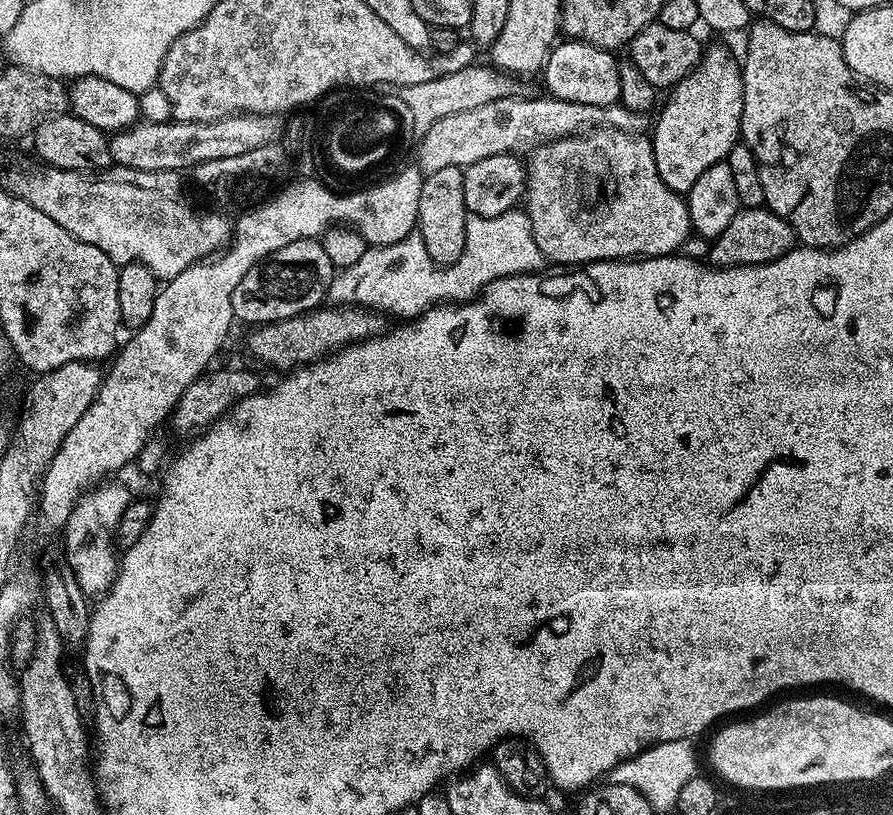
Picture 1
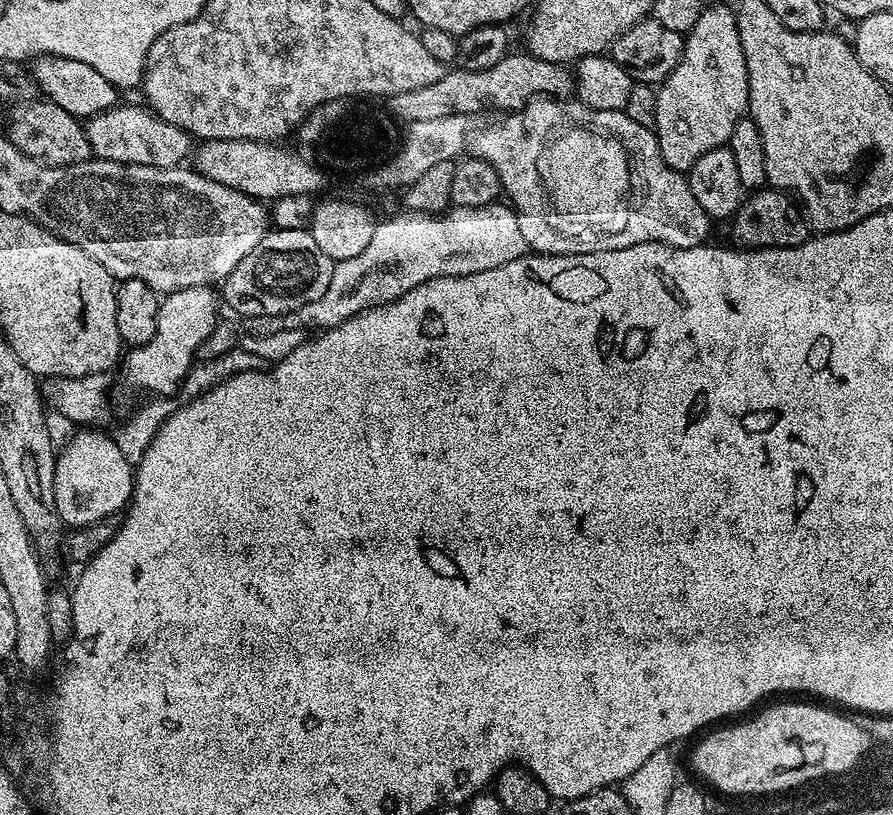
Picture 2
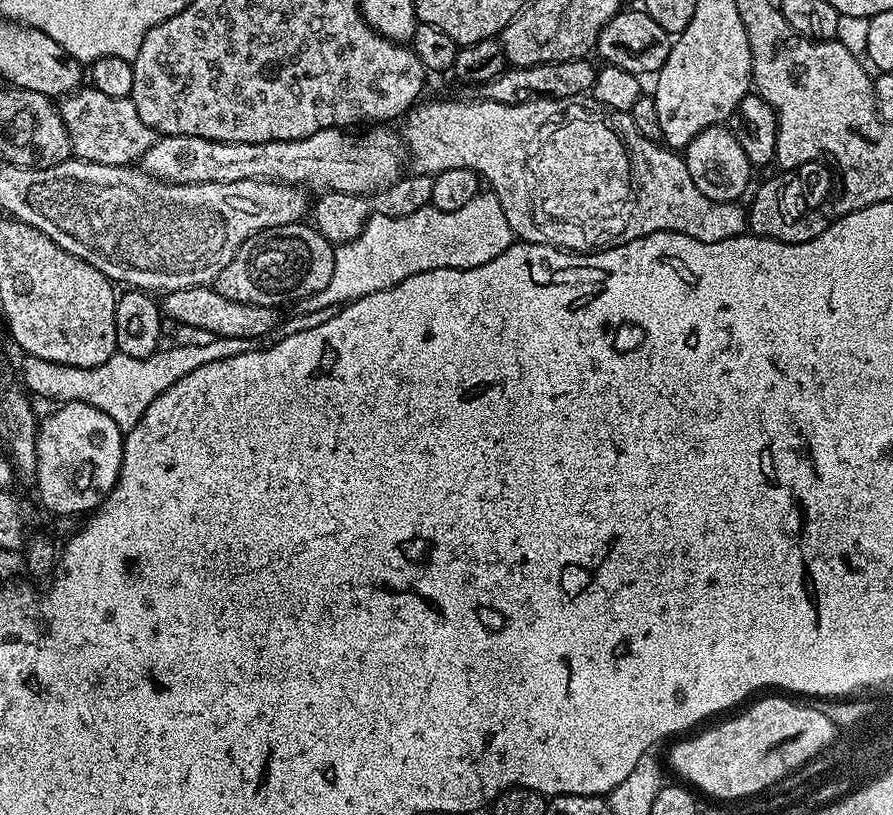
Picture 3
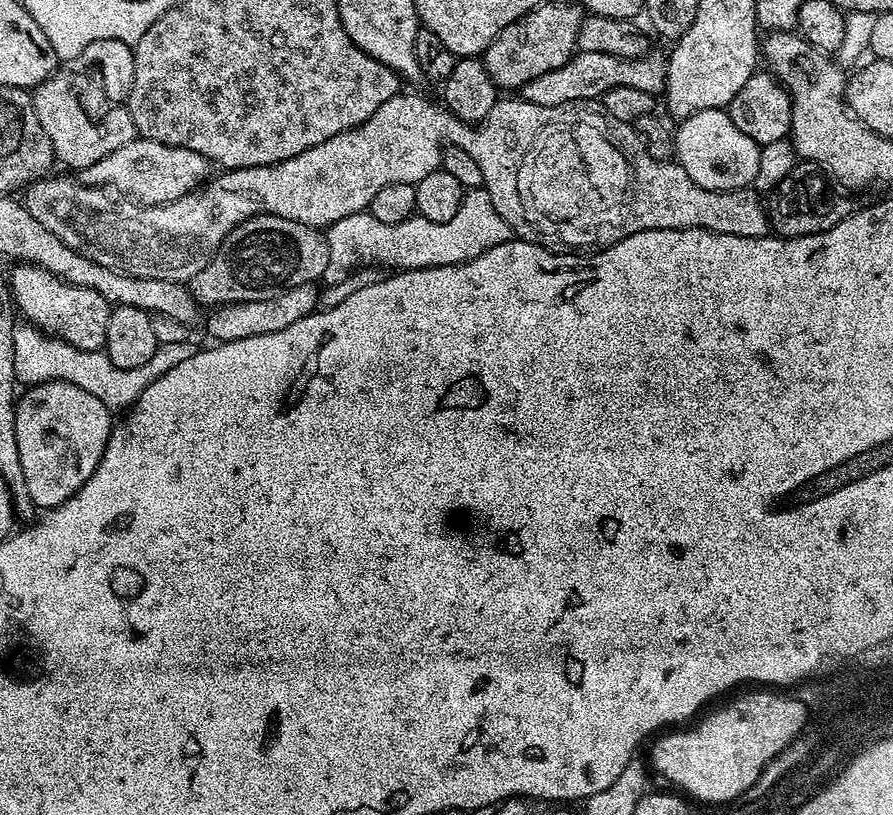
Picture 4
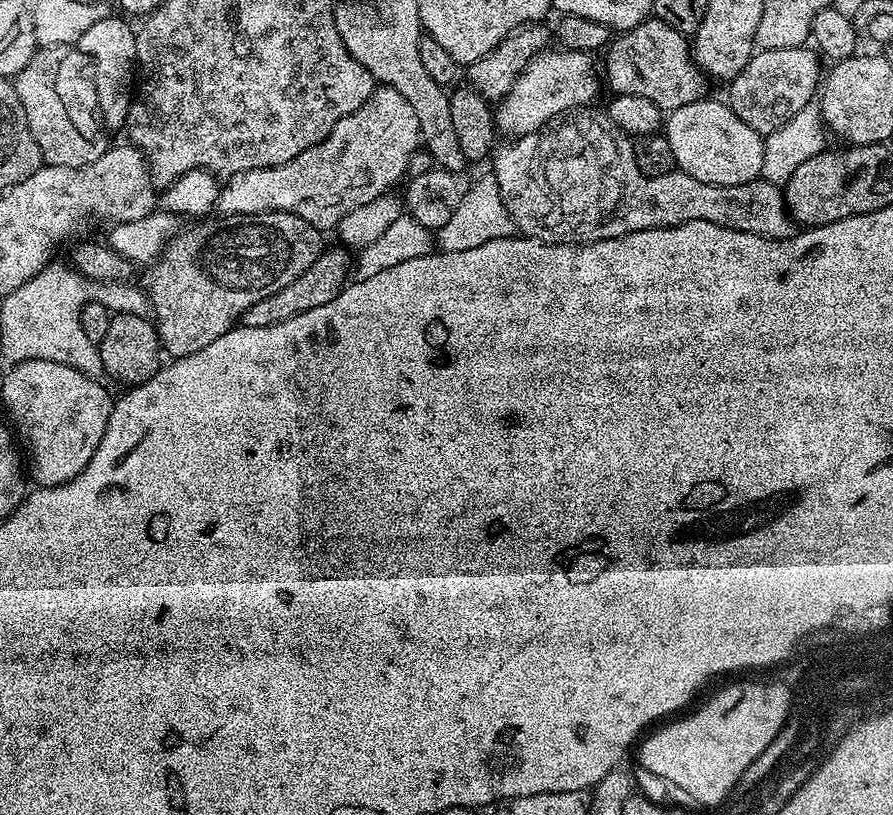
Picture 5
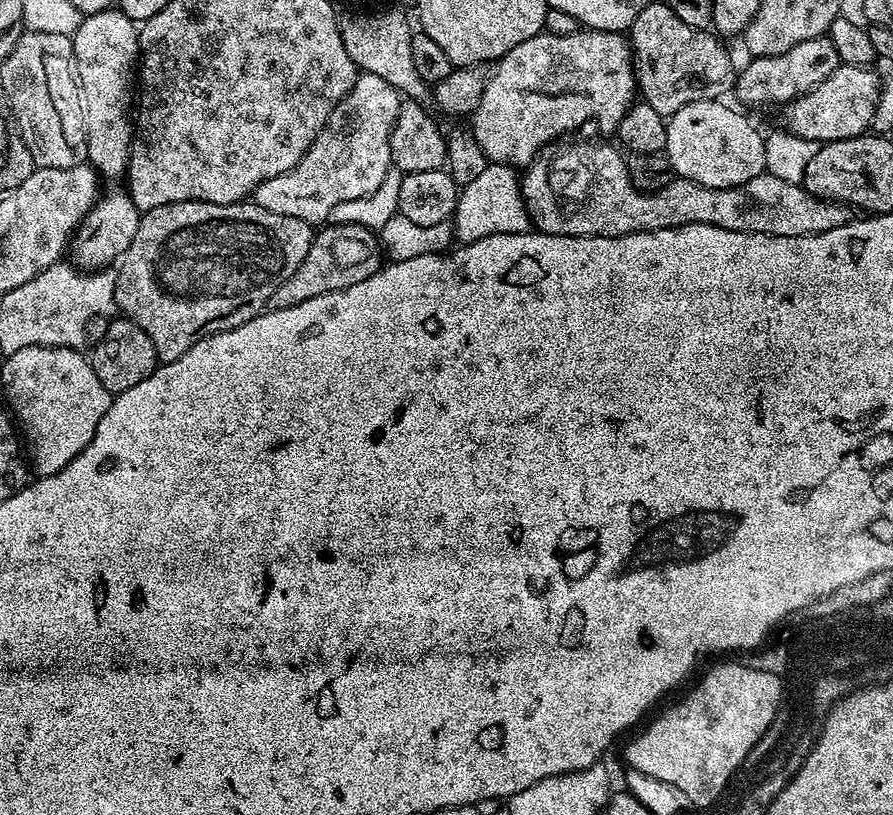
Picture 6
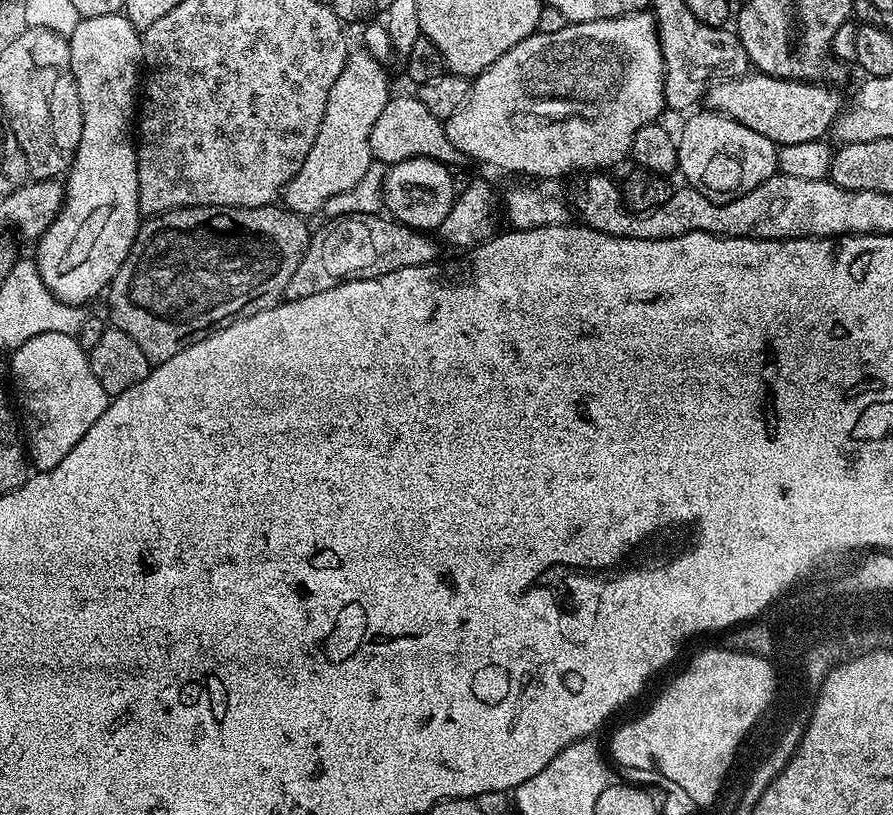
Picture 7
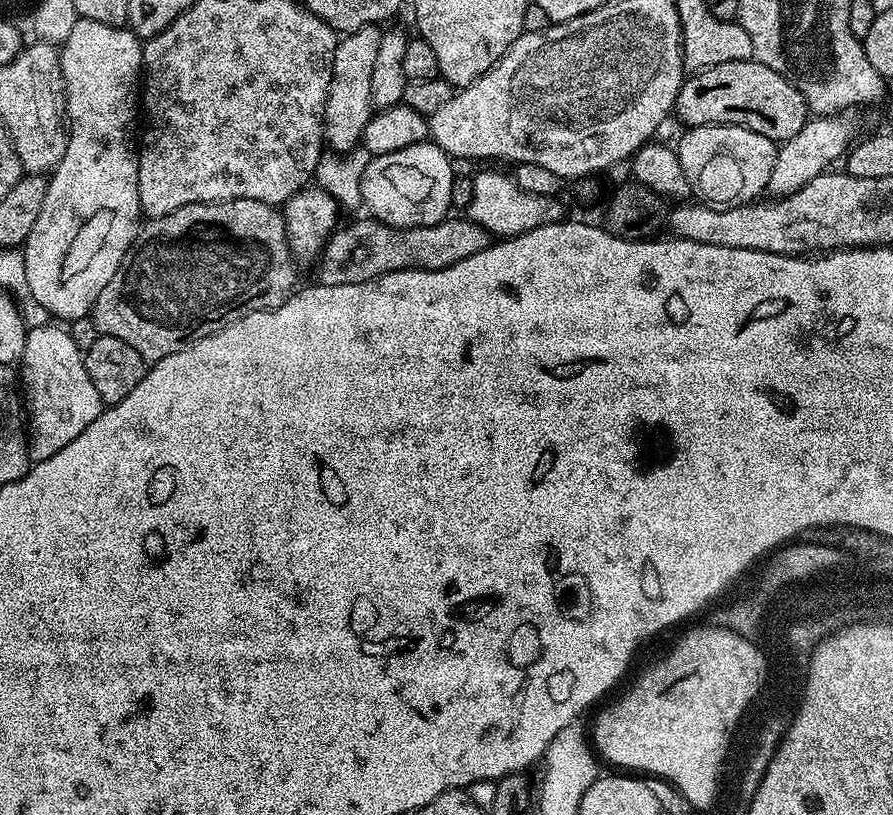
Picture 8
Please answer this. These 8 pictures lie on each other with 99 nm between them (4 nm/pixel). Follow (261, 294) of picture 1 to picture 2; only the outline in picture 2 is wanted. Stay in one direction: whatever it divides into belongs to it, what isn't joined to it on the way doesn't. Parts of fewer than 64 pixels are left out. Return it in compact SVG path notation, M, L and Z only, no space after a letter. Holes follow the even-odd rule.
M279 228L277 230L269 230L264 233L262 242L258 242L258 246L254 246L254 250L250 250L250 254L246 254L246 258L242 258L242 262L238 262L238 266L234 266L234 270L222 282L224 288L224 296L222 292L222 300L233 308L231 310L237 317L255 318L258 314L286 314L290 310L298 310L298 306L306 306L306 302L314 302L314 298L322 298L322 294L326 294L326 286L330 286L330 278L336 269L335 263L326 254L322 254L322 250L318 246L318 242L314 242L311 231L304 228Z

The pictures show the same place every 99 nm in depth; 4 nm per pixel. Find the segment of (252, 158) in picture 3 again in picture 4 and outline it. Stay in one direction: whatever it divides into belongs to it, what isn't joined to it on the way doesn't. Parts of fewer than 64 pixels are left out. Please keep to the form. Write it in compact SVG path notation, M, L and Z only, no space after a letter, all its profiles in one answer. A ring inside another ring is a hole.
M137 138L114 150L114 154L106 154L106 158L88 168L79 169L78 179L82 184L107 186L125 197L135 198L141 204L169 204L197 191L209 179L208 168L208 159L194 150Z

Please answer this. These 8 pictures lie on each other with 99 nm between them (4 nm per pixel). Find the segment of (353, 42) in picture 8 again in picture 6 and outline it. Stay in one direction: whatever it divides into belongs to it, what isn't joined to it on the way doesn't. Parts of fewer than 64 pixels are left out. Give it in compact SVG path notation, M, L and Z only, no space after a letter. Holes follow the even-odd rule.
M361 71L352 89L334 106L326 126L302 162L294 170L278 174L278 178L270 178L256 187L254 203L262 206L262 210L274 210L274 214L286 214L320 226L339 203L374 194L388 168L393 167L388 139L401 103L397 88L376 74Z

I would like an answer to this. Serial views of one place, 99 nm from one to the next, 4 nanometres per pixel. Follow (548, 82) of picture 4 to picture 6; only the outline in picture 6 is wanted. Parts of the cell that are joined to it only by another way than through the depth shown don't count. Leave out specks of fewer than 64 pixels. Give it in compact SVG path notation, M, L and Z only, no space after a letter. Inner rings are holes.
M662 2L646 6L646 10L634 18L630 43L639 95L643 103L654 106L654 110L666 118L682 110L682 106L690 106L690 102L727 97L724 95L736 87L738 64L724 49L725 41L711 31L686 26L686 22Z

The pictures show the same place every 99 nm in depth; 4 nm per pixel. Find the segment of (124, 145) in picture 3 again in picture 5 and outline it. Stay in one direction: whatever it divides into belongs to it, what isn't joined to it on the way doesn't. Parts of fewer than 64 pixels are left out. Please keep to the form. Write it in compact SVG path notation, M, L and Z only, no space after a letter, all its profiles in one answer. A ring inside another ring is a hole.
M66 44L41 47L14 77L14 87L44 164L77 168L102 158L110 140L104 137L106 132L98 115L90 64L79 47Z

